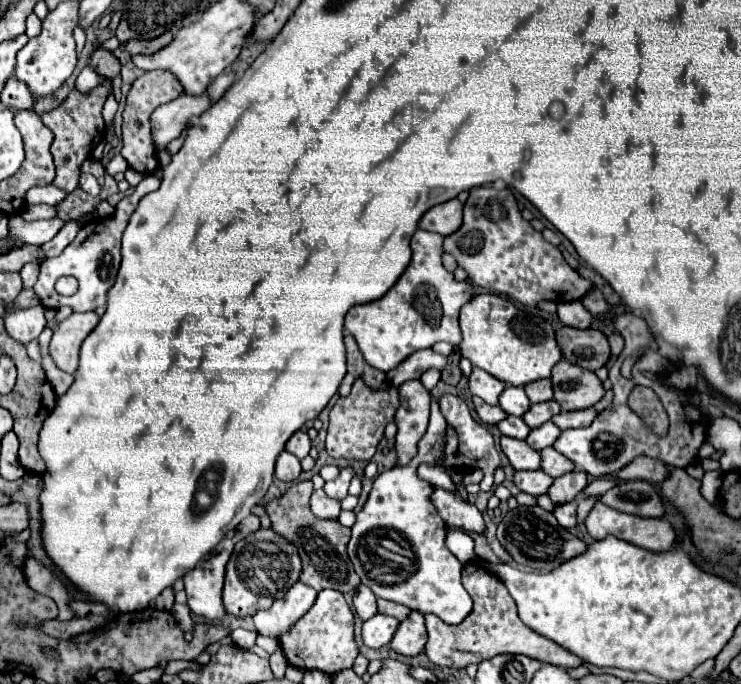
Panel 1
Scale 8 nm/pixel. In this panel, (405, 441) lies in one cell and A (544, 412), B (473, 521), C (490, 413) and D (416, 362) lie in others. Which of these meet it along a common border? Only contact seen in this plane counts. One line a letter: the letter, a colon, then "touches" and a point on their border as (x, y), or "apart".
A: apart
B: apart
C: apart
D: touches (408, 380)

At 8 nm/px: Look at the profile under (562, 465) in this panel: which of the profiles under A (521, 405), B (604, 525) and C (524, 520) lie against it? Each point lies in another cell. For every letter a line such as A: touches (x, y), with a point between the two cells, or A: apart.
A: apart
B: apart
C: apart

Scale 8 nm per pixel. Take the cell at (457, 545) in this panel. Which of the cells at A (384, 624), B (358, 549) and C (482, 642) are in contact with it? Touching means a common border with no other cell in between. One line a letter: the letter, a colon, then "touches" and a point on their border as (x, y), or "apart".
A: apart
B: touches (450, 550)
C: touches (470, 562)

